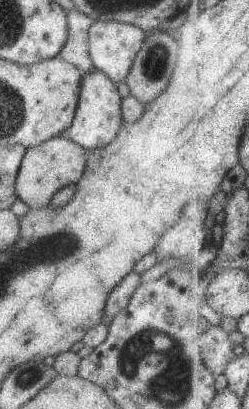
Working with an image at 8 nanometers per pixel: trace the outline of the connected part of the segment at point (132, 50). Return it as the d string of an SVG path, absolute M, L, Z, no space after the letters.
M93 21L88 29L88 56L92 66L117 86L126 80L134 57L141 49L147 32L116 21Z

